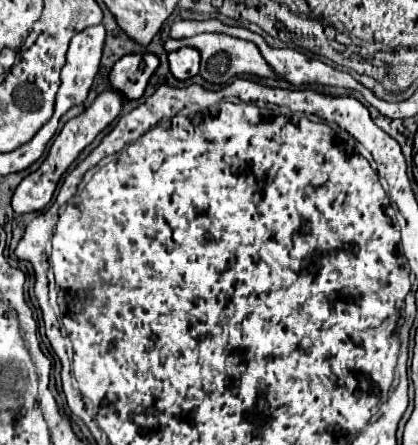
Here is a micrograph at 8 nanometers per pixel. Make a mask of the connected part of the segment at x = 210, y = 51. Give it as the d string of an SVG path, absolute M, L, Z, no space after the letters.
M201 33L195 37L185 37L185 39L167 39L163 43L163 47L167 51L177 51L181 47L195 47L201 53L201 75L211 81L211 83L219 83L225 85L229 79L237 77L237 75L245 75L245 73L253 73L257 77L271 77L271 79L281 79L279 73L273 73L271 65L261 57L261 53L249 53L249 41L237 39L237 37L229 37L229 35L221 35L221 33Z

